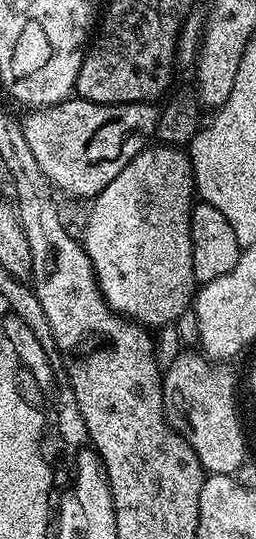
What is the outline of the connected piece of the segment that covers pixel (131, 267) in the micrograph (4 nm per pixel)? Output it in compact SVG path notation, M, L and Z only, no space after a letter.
M149 146L133 158L126 166L122 166L122 174L106 186L91 201L92 209L88 212L88 217L84 220L84 236L82 243L90 262L96 271L96 281L100 284L102 294L106 302L114 311L119 312L121 316L127 316L130 320L135 320L137 324L145 326L163 326L171 325L180 315L189 311L190 305L194 300L194 281L192 279L192 235L190 226L192 225L192 210L194 207L194 185L192 182L192 162L188 159L187 151L181 150L176 146Z

